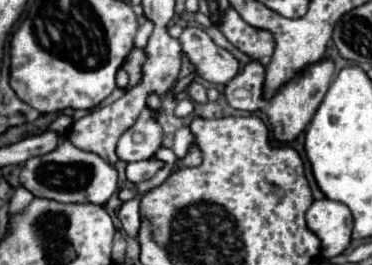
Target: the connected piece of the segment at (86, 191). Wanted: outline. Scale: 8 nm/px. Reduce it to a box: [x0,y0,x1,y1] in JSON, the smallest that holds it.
[19,136,119,204]

